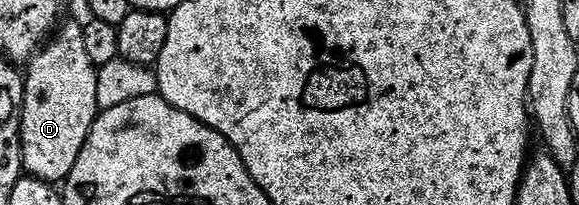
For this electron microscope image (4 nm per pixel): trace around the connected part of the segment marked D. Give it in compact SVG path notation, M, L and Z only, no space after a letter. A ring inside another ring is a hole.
M78 22L66 23L60 32L57 30L47 40L48 48L44 52L41 50L31 56L27 64L29 67L26 68L20 131L24 155L23 170L29 176L43 180L49 185L60 185L67 180L86 145L88 134L92 132L92 124L95 123L98 114L98 69L86 54L84 27Z

